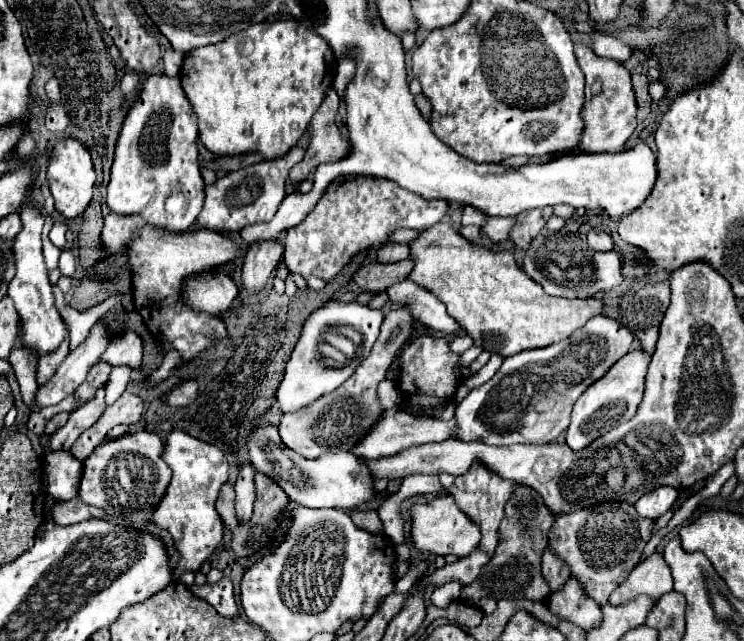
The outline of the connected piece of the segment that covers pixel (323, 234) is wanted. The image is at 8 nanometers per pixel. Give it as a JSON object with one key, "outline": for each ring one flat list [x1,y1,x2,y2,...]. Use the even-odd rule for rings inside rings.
{"outline":[[340,176,336,178,324,192,322,200,314,206,314,212,298,224,298,228,292,228,286,234,284,240,284,262,288,264,288,270,294,274,300,274,304,278,318,276,322,280,332,280,346,264,348,260,364,250,364,248,378,248,396,228,414,228,414,230,426,230,438,224,448,212,446,200,424,200,422,196,400,188,392,180,386,178,374,178,374,176]]}

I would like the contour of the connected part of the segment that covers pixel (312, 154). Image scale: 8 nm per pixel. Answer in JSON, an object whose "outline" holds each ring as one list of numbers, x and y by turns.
{"outline":[[334,86,326,92,322,106,316,110,316,116,310,120,310,138,304,150,302,166,310,168,310,172,322,162,336,162,338,158,346,156,348,142,340,136,336,128,335,118,338,113,340,98]]}

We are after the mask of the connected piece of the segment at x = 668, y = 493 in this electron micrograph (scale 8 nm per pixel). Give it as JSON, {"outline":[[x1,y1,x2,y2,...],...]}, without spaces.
{"outline":[[660,486,656,488,654,492,648,492,644,494,636,506,636,512,644,518,658,518,662,516,672,504,674,500,678,498,678,490,676,488,670,488,670,486]]}

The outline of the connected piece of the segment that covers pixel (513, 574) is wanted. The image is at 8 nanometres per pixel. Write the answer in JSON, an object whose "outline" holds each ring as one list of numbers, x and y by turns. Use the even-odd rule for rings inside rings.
{"outline":[[518,484,512,496,506,502,506,514,498,530,498,546,492,560,482,568,478,580,470,582,462,590,462,600,470,606,476,606,480,598,530,598,544,600,548,596,548,584,540,574,540,556,542,556,542,540,546,540,550,526,554,524,554,514,542,502,542,496,530,486]]}

